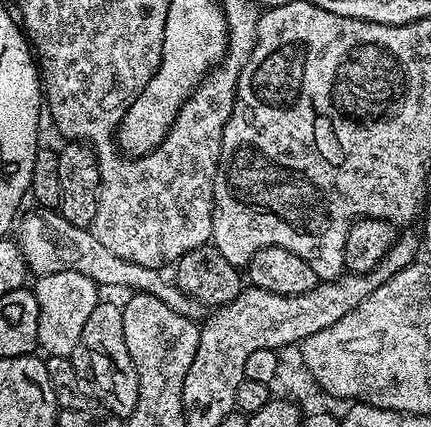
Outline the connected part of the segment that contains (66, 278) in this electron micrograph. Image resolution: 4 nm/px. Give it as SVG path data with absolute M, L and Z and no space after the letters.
M55 272L42 274L36 279L37 286L32 287L33 295L39 300L39 336L37 345L48 356L70 357L75 352L75 344L79 344L79 336L83 336L83 328L95 312L99 301L99 287L91 280L91 276L83 276L83 272Z

